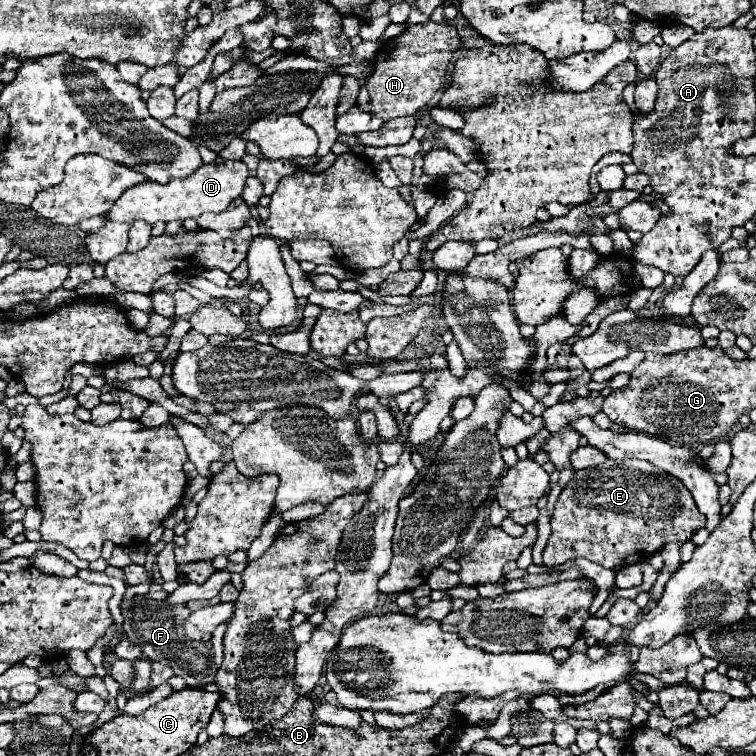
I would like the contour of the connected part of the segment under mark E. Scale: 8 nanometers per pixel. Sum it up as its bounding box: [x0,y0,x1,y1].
[543,459,705,569]

